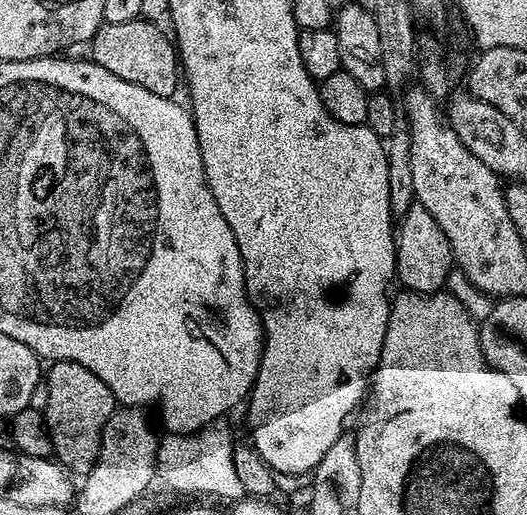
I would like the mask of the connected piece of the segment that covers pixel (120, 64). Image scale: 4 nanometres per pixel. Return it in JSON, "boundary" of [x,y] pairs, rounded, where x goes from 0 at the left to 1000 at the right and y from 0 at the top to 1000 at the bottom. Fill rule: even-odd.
{"boundary":[[[269,35],[233,41],[233,49],[194,43],[173,78],[173,113],[203,142],[218,142],[218,150],[233,150],[233,157],[249,157],[249,165],[264,165],[264,173],[279,173],[300,188],[326,192],[338,183],[340,109],[330,78],[298,52],[304,50],[296,43]]]}

